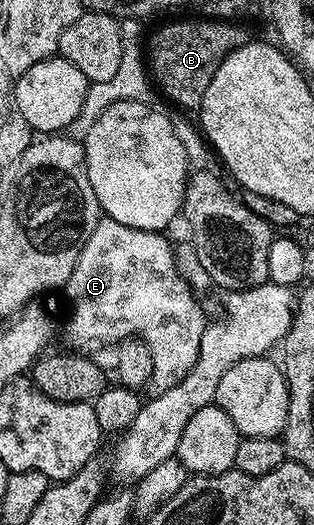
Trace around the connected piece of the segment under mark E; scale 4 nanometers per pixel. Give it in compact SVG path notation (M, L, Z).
M103 217L96 224L96 232L92 232L92 236L88 236L88 244L84 244L84 252L80 252L80 260L76 260L76 268L72 272L72 276L67 280L64 287L66 298L70 301L70 319L66 322L66 338L71 342L71 347L86 348L82 346L106 346L123 342L126 338L140 337L145 339L150 346L150 351L154 357L154 377L155 383L159 382L162 390L172 388L180 380L184 380L184 376L188 376L188 372L192 368L192 364L196 364L196 356L200 356L200 337L207 328L208 317L202 311L200 303L194 299L194 294L190 291L190 286L186 283L184 275L178 271L178 262L174 259L174 246L166 239L165 233L157 230L137 230L129 227L128 224L122 224L108 217Z

